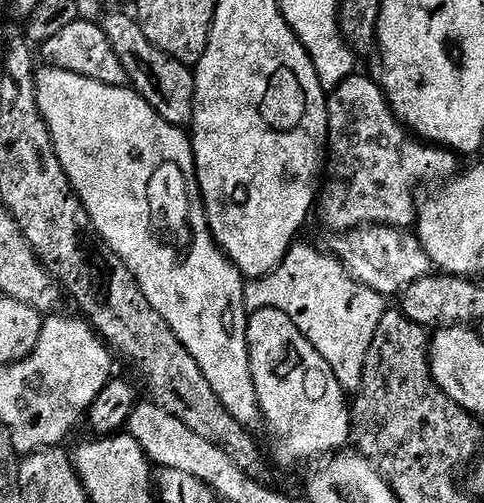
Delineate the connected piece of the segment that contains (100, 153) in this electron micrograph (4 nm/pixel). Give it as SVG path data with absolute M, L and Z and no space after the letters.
M43 66L36 71L35 88L39 99L39 109L51 132L51 140L55 143L57 158L61 162L65 174L71 179L71 187L75 189L75 195L78 196L84 210L89 214L95 233L99 235L99 239L107 245L114 256L121 258L121 262L127 267L129 274L133 274L133 278L137 278L137 282L141 286L141 294L145 294L145 298L149 298L149 306L153 306L153 310L157 310L157 314L161 314L161 318L165 318L169 330L173 330L173 334L179 339L181 346L185 346L185 350L189 350L189 354L193 354L193 362L197 362L197 366L201 366L201 374L205 374L205 382L209 382L209 386L213 386L213 394L217 394L221 406L225 406L229 415L243 428L255 430L255 427L260 427L259 399L257 398L257 390L253 386L251 359L247 345L247 317L249 313L243 297L245 277L238 272L234 262L220 250L219 245L211 236L211 228L207 224L207 212L203 208L203 196L199 192L199 183L195 177L195 155L191 149L190 135L184 129L165 122L165 118L161 118L161 114L157 114L157 110L153 110L153 106L149 106L149 102L145 102L145 98L130 86L125 88L105 86L101 82L93 82L93 78L85 78L81 74L69 74L69 70Z

